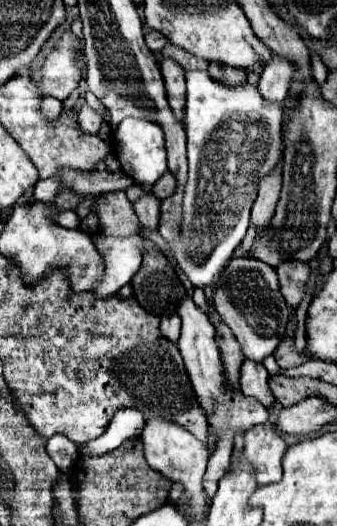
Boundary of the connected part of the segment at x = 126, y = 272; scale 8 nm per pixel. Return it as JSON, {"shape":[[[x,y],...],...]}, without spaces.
{"shape":[[[142,235],[126,239],[104,237],[104,241],[98,243],[96,247],[106,261],[106,273],[102,283],[96,289],[92,289],[92,293],[96,293],[98,297],[110,297],[116,295],[126,283],[130,283],[134,273],[140,269],[142,245],[144,245]]]}

